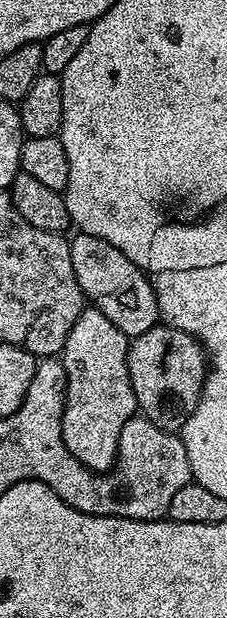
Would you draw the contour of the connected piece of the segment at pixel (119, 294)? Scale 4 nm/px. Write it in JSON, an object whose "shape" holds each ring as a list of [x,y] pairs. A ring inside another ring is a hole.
{"shape":[[[76,234],[76,239],[70,240],[71,260],[73,261],[73,273],[77,277],[79,287],[88,300],[91,299],[94,306],[121,333],[128,337],[134,337],[145,333],[150,327],[160,322],[159,302],[155,296],[155,290],[151,287],[151,280],[139,270],[121,249],[109,245],[99,235]]]}

